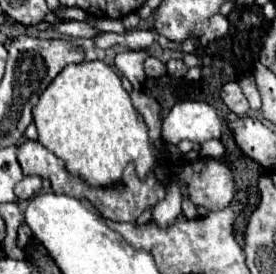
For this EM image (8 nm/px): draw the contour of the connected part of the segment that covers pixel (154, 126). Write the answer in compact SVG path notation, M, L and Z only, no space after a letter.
M132 91L130 93L134 107L140 111L140 115L144 117L148 131L150 131L150 139L156 143L160 139L160 129L162 129L162 121L160 121L160 107L156 103L156 99L140 93L140 91Z

